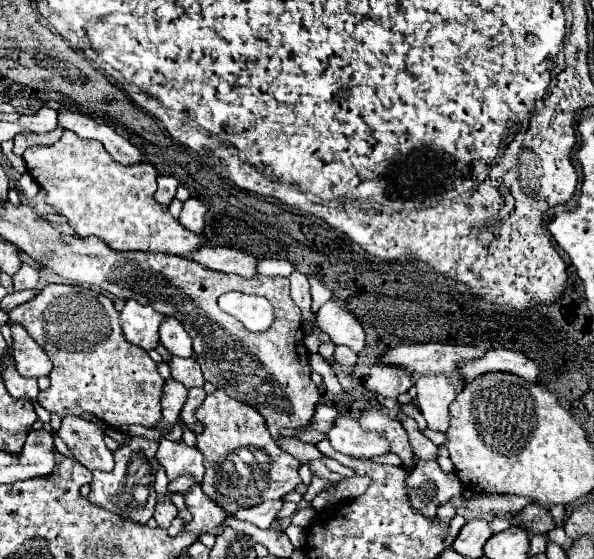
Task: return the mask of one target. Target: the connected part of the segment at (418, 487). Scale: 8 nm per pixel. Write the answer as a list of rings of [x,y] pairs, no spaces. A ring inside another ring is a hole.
[[[418,460],[414,470],[410,472],[408,476],[408,492],[412,492],[412,506],[424,514],[424,516],[434,516],[436,514],[436,508],[444,502],[448,502],[450,498],[454,496],[460,496],[462,494],[462,484],[458,480],[458,476],[452,472],[452,474],[446,474],[436,460]]]

